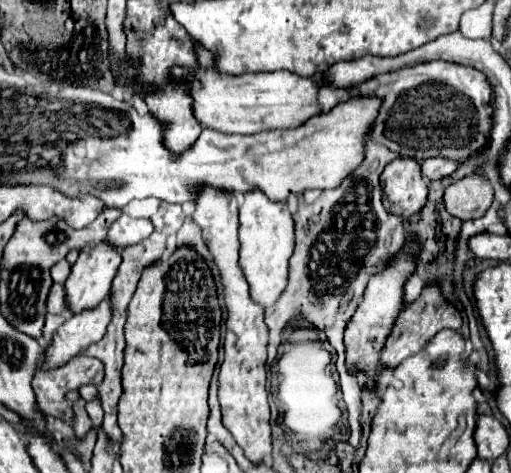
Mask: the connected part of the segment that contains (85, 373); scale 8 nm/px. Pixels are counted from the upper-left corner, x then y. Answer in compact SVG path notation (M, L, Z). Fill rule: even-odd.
M74 356L68 364L54 370L38 370L32 388L38 408L46 414L72 420L72 404L64 398L66 392L78 390L82 384L98 384L104 378L104 366L90 356Z

